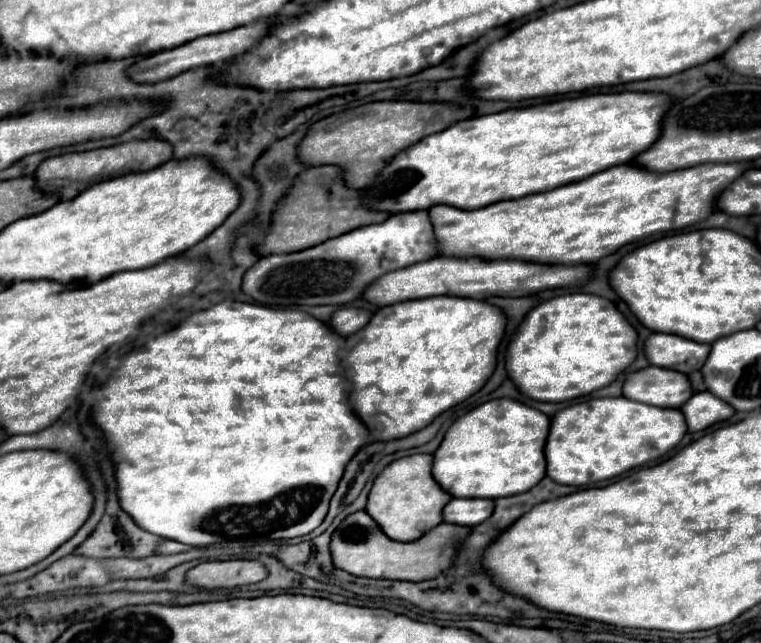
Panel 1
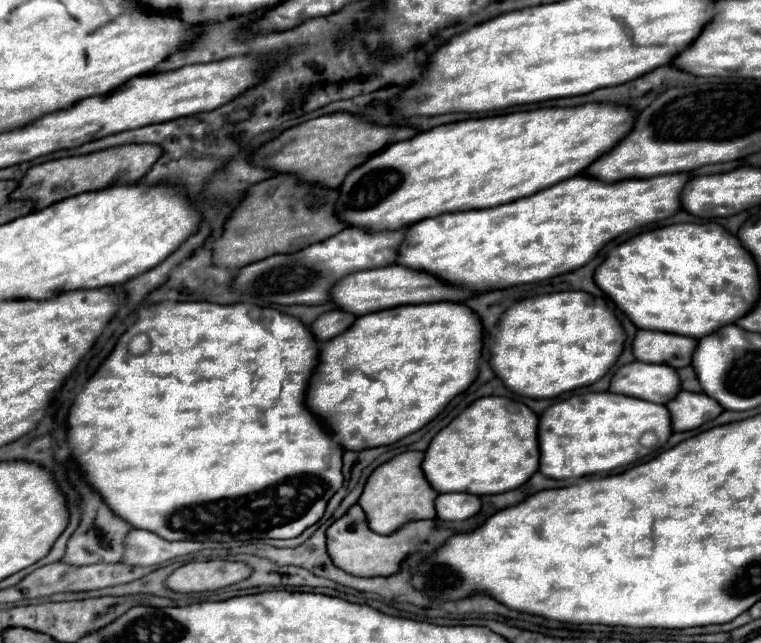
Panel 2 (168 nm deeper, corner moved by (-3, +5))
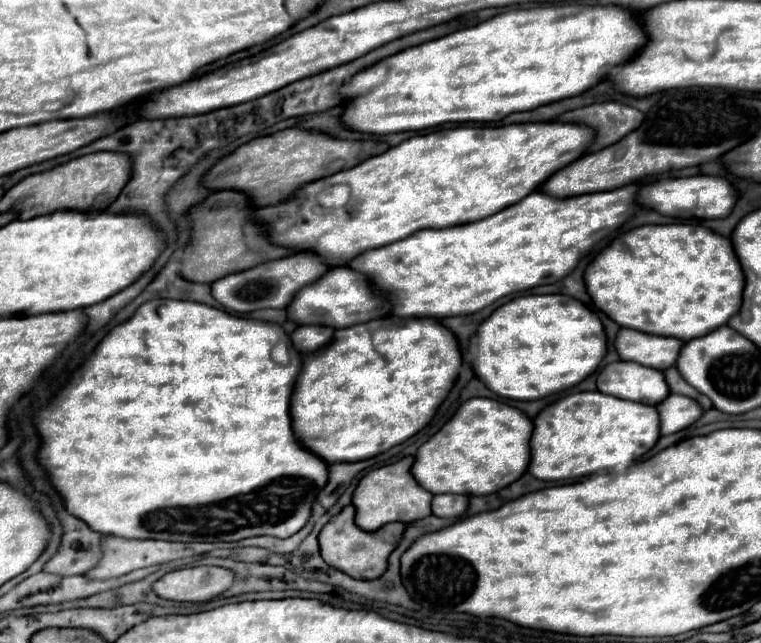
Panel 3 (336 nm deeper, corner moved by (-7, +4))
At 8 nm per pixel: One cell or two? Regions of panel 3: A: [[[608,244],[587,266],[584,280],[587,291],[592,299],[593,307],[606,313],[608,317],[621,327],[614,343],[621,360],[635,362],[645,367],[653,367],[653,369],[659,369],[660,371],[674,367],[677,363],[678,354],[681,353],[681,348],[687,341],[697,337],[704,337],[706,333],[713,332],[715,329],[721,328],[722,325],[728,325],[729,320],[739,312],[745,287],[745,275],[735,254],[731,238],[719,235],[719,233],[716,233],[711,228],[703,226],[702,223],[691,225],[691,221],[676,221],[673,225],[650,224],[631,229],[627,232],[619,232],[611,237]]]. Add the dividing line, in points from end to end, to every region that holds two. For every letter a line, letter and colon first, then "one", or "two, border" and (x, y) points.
A: two, border (621, 328), (634, 328), (651, 334), (674, 336), (686, 341)

